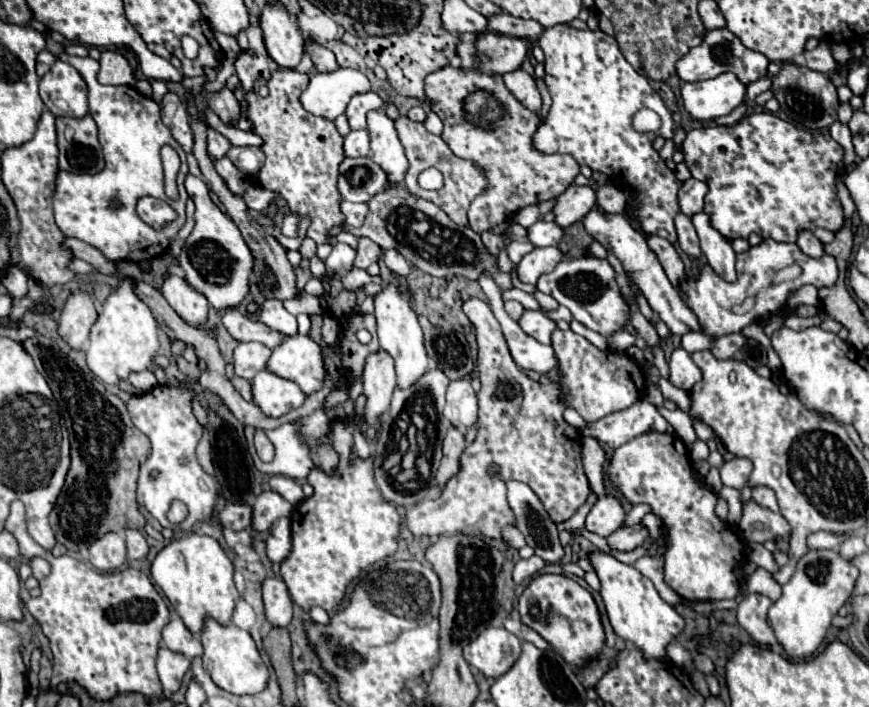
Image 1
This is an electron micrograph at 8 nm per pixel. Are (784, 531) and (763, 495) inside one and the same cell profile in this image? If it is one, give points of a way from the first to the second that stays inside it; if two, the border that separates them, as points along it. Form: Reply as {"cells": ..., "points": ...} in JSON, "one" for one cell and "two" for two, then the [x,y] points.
{"cells":"two","points":[[751,498],[754,501],[756,501],[757,504],[763,505],[765,508],[770,509],[770,511],[773,511],[774,513],[779,512]]}

